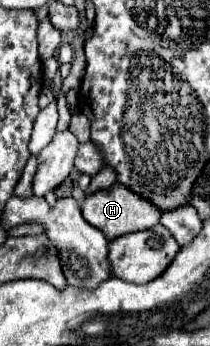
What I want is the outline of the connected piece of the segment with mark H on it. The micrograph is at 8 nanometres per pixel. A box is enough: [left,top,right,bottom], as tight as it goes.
[82,182,162,240]

